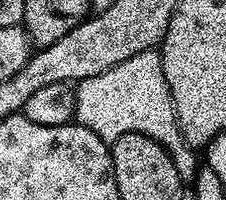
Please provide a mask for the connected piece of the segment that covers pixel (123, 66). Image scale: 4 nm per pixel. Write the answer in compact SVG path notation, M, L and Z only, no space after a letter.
M159 50L136 53L104 73L79 80L75 86L74 109L75 120L108 145L116 142L124 133L138 132L152 137L169 152L184 183L193 182L198 174L200 161L196 159L197 152L183 139Z

